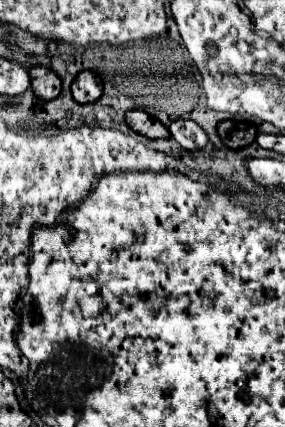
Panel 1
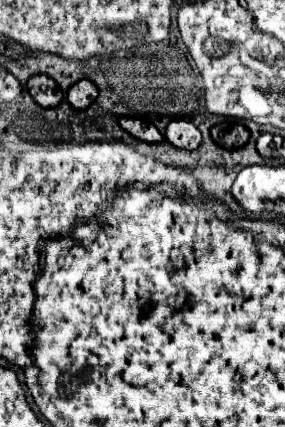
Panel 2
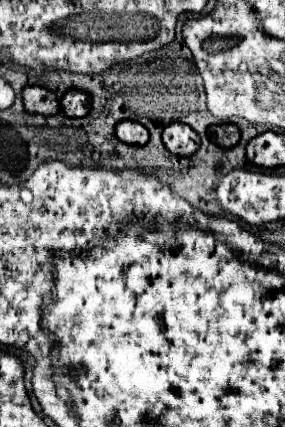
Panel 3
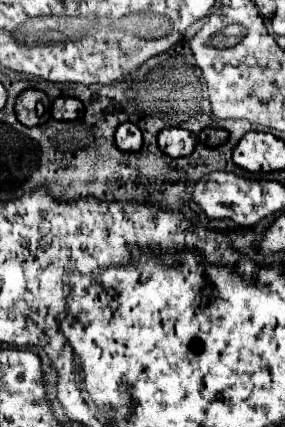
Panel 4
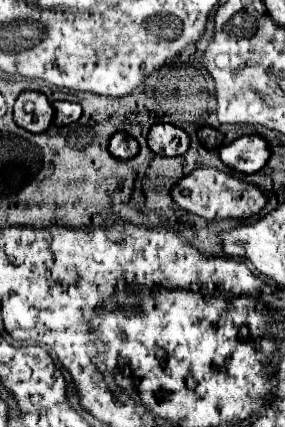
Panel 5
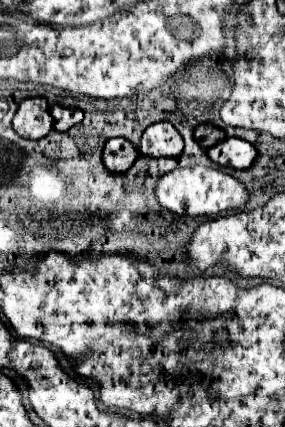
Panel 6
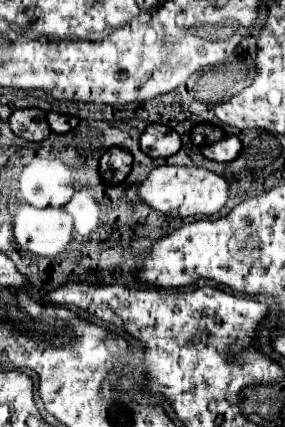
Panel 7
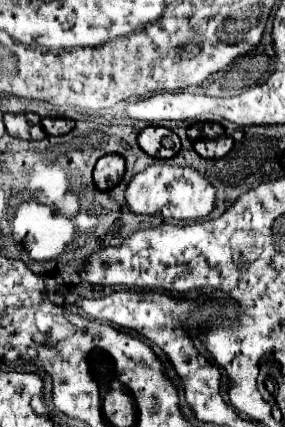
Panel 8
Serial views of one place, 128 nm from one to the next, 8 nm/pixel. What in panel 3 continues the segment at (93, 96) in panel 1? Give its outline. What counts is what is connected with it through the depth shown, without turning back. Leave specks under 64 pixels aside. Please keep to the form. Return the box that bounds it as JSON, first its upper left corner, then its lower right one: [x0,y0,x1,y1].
[60,90,90,118]

